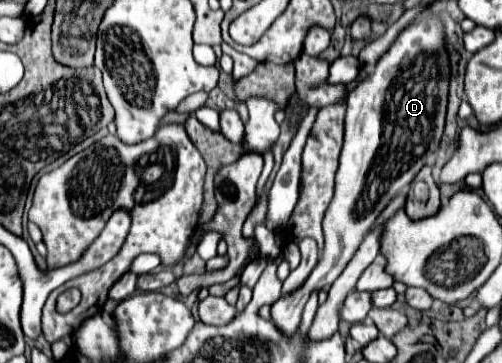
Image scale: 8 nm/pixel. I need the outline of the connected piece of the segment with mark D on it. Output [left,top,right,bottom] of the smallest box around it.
[271,16,451,338]

